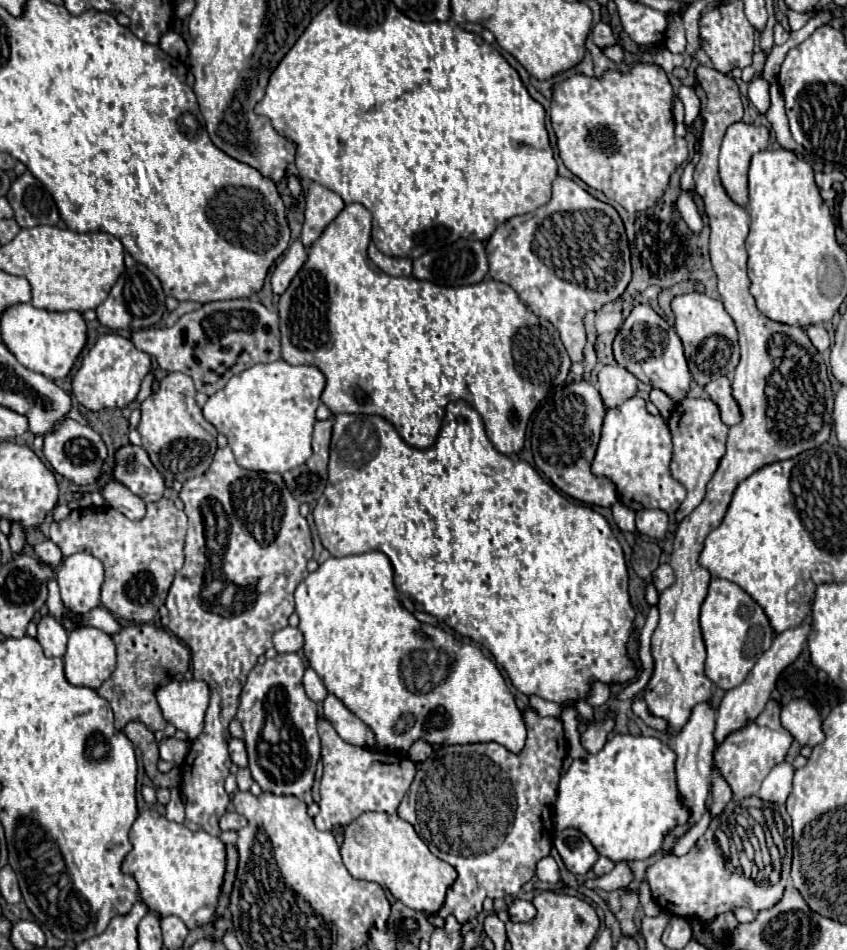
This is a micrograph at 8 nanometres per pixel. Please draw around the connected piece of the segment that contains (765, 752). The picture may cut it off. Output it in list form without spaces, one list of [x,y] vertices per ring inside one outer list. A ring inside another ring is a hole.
[[[769,700],[765,710],[755,720],[731,732],[715,750],[713,766],[719,768],[727,784],[731,784],[731,792],[735,800],[743,800],[747,796],[757,794],[759,784],[765,780],[771,768],[785,760],[793,740],[791,740],[791,734],[783,728],[783,724],[779,724],[779,712],[781,712],[781,704],[775,700]]]

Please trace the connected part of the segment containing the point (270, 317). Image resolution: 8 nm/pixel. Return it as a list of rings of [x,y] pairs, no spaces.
[[[257,298],[245,300],[223,300],[203,304],[199,310],[189,312],[177,320],[171,328],[145,328],[137,330],[131,336],[131,342],[137,350],[149,354],[157,360],[157,364],[167,372],[183,372],[193,378],[197,392],[213,396],[219,392],[233,374],[239,374],[259,362],[269,364],[281,360],[281,332],[279,332],[279,314],[277,310],[265,308]]]

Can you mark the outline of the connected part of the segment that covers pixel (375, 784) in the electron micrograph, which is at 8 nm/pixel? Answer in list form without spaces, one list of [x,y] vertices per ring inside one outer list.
[[[317,718],[317,732],[321,736],[323,778],[321,778],[321,800],[319,800],[319,814],[315,816],[315,826],[319,830],[333,830],[333,826],[347,828],[351,820],[371,810],[395,814],[399,802],[403,800],[413,782],[415,764],[405,754],[397,756],[373,748],[347,744],[325,718]]]

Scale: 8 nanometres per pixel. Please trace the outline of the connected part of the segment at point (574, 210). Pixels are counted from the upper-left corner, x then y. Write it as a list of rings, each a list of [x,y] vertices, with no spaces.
[[[557,176],[553,182],[553,198],[545,206],[527,216],[515,216],[497,226],[497,230],[487,240],[487,260],[489,276],[493,280],[509,284],[533,314],[549,320],[559,330],[573,362],[583,360],[583,348],[587,342],[583,326],[585,314],[617,300],[627,290],[633,274],[629,242],[617,210],[591,196],[577,182],[563,176]]]

